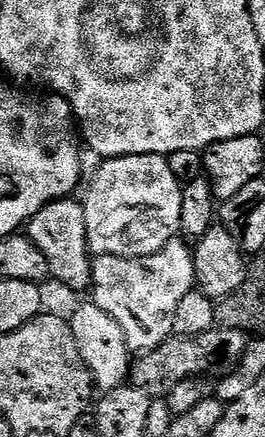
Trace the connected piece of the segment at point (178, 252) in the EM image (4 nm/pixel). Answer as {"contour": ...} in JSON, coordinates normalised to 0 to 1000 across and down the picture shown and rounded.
{"contour":[[[660,545],[566,586],[370,586],[351,595],[347,693],[434,728],[506,808],[585,801],[653,767],[660,709],[709,668],[732,666],[728,577]]]}

